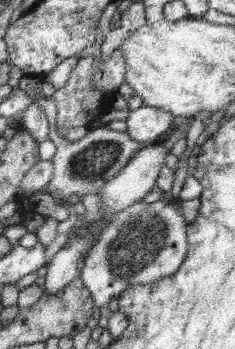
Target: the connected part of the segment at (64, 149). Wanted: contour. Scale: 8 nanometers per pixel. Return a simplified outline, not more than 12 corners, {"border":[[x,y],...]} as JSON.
{"border":[[102,125],[76,142],[50,130],[56,154],[44,192],[100,194],[140,151]]}

